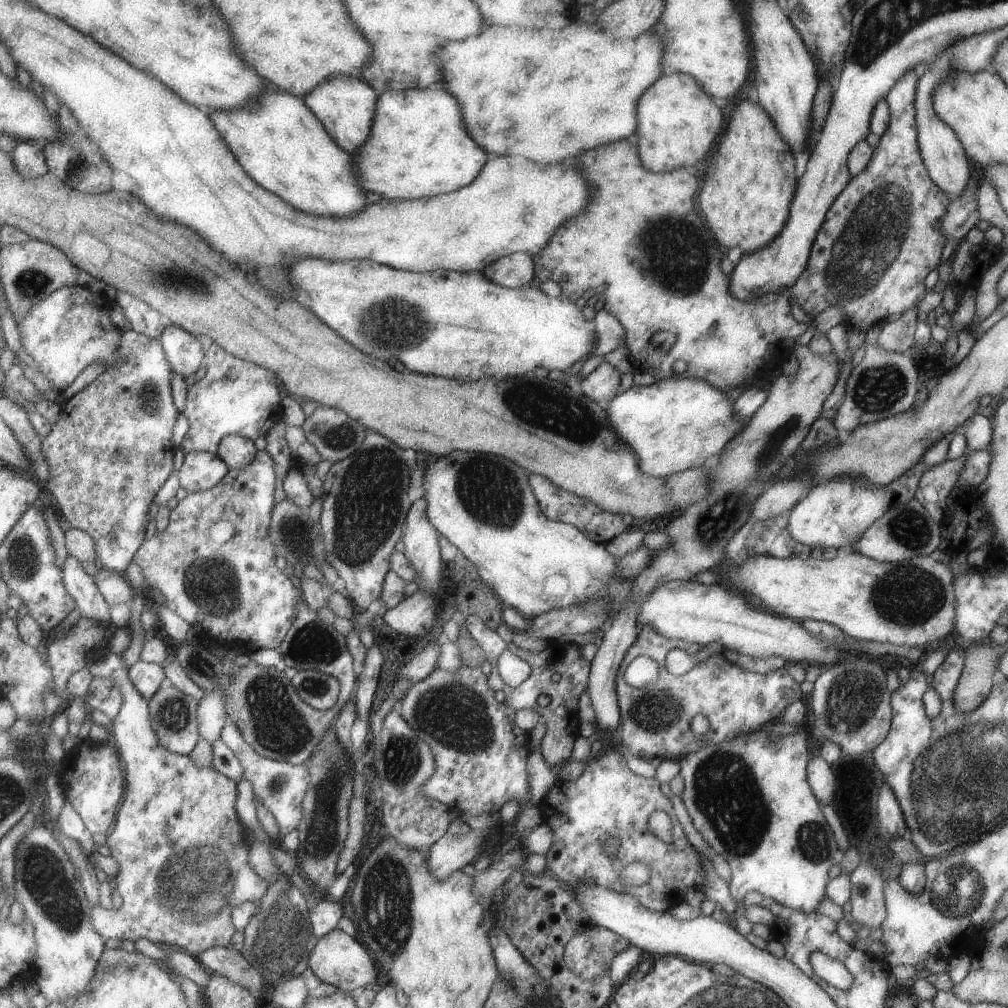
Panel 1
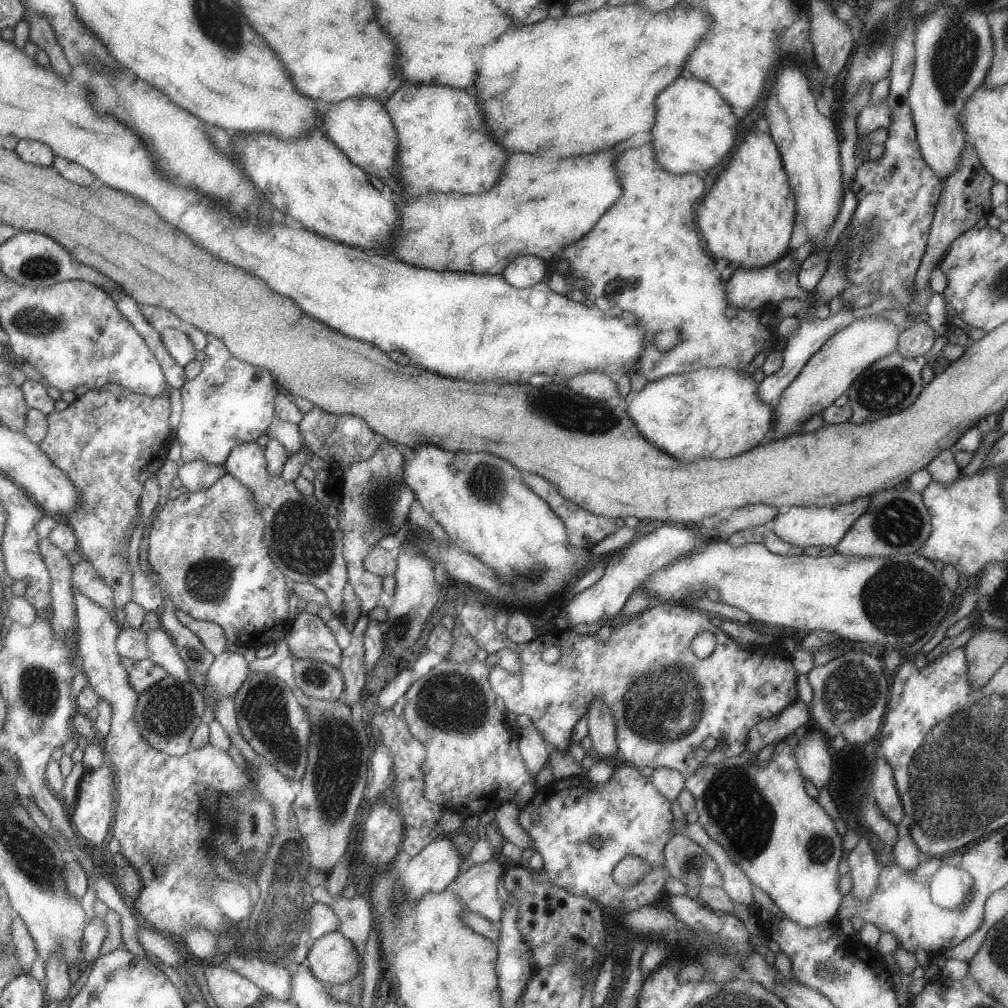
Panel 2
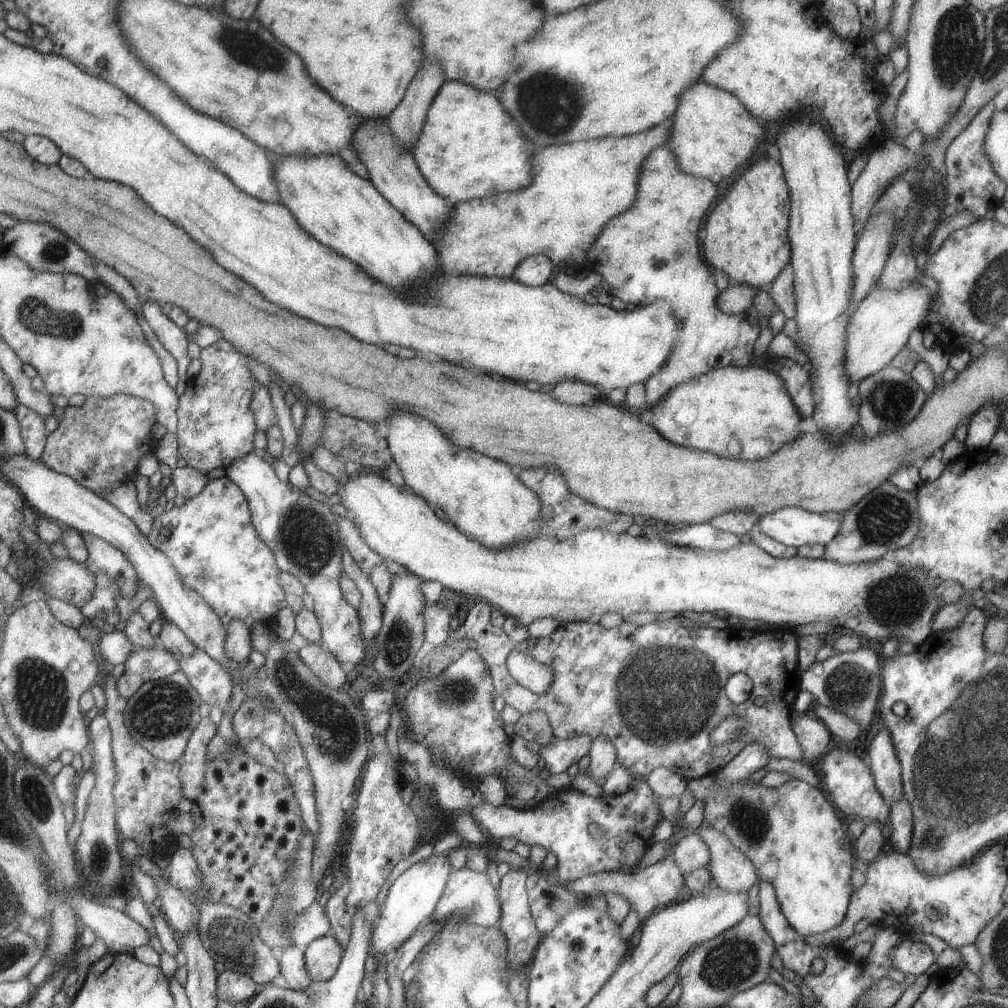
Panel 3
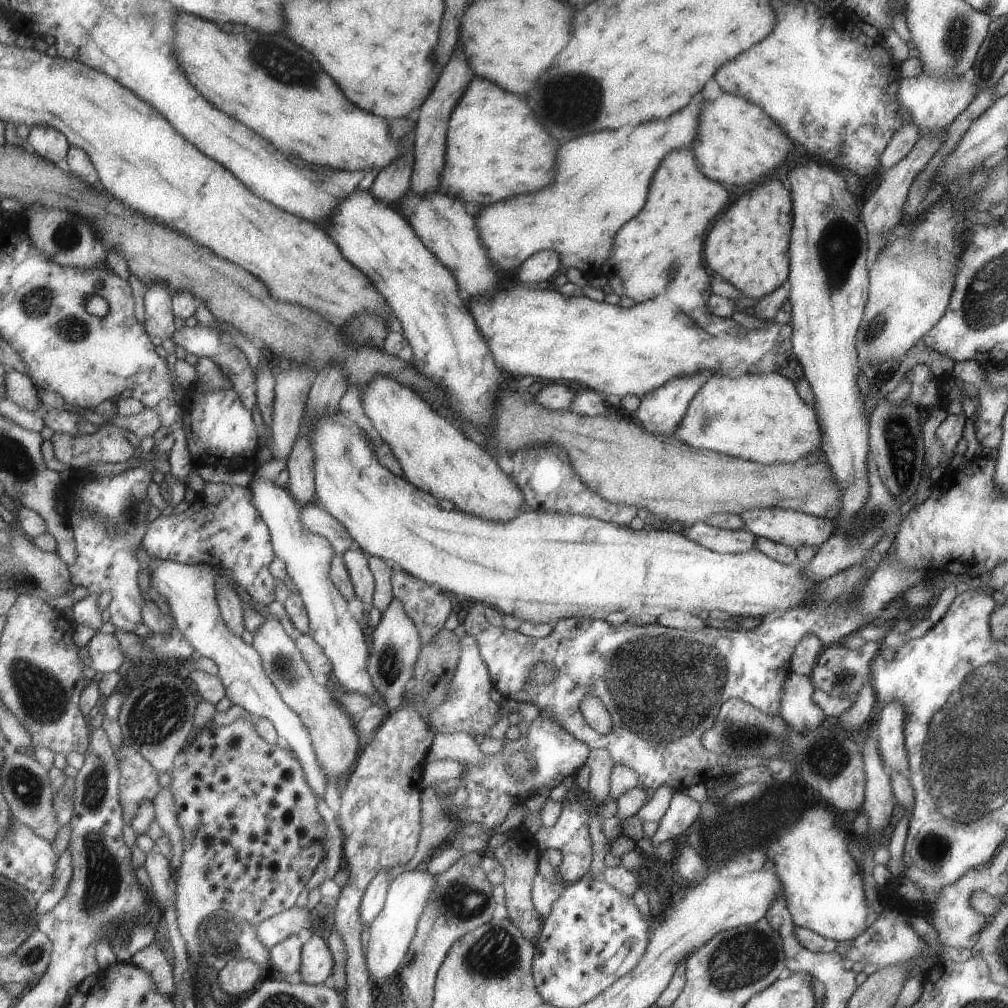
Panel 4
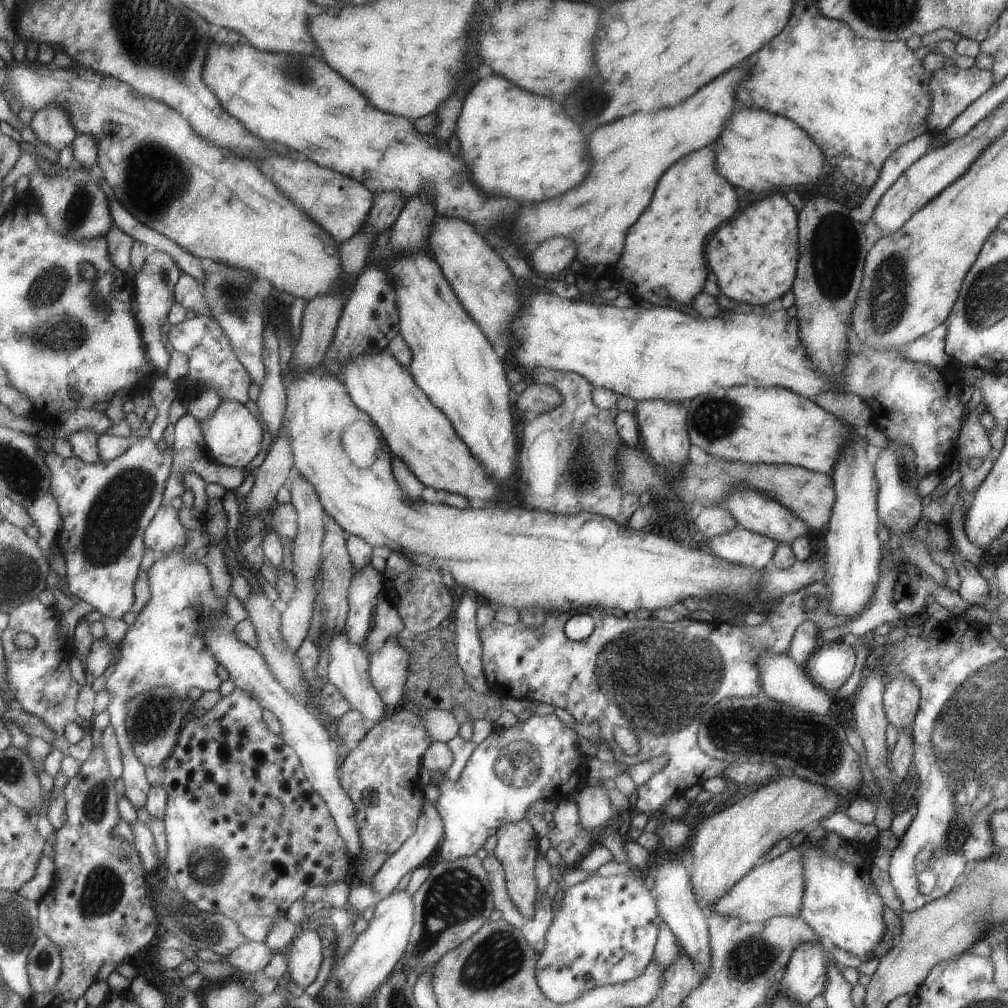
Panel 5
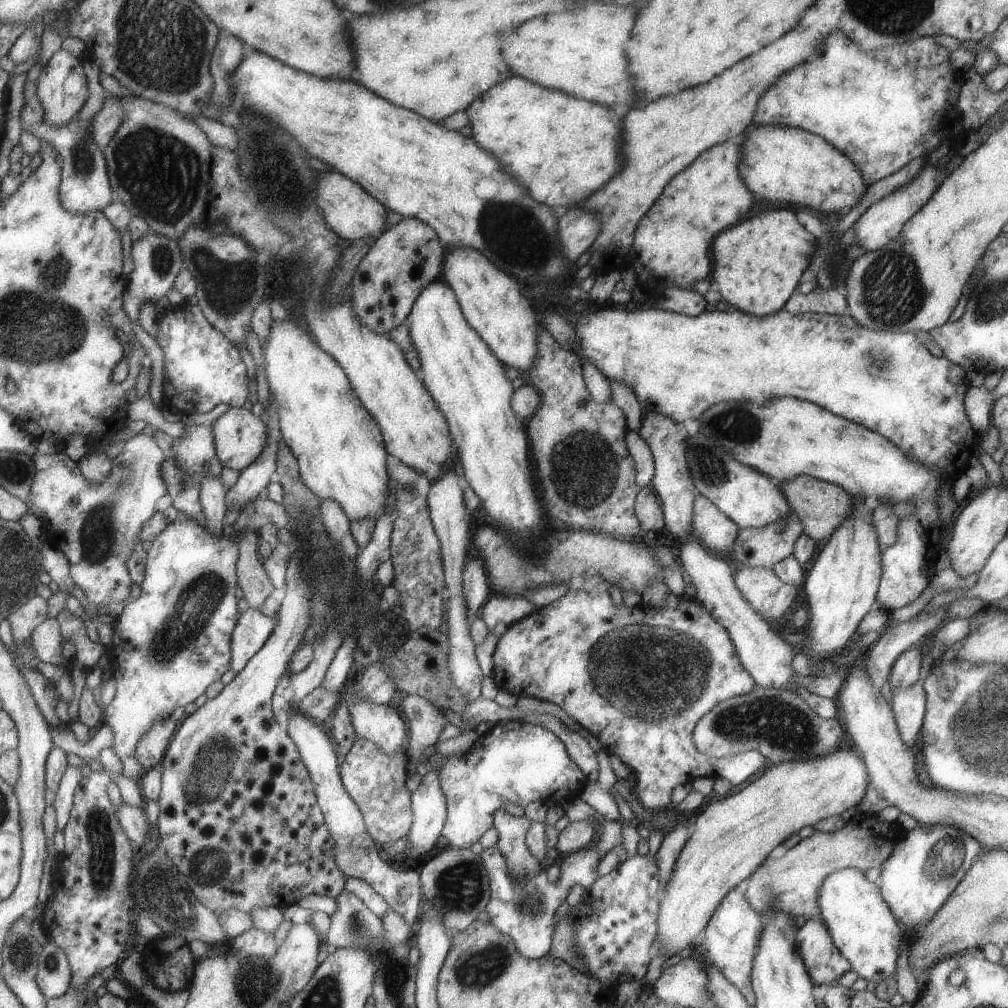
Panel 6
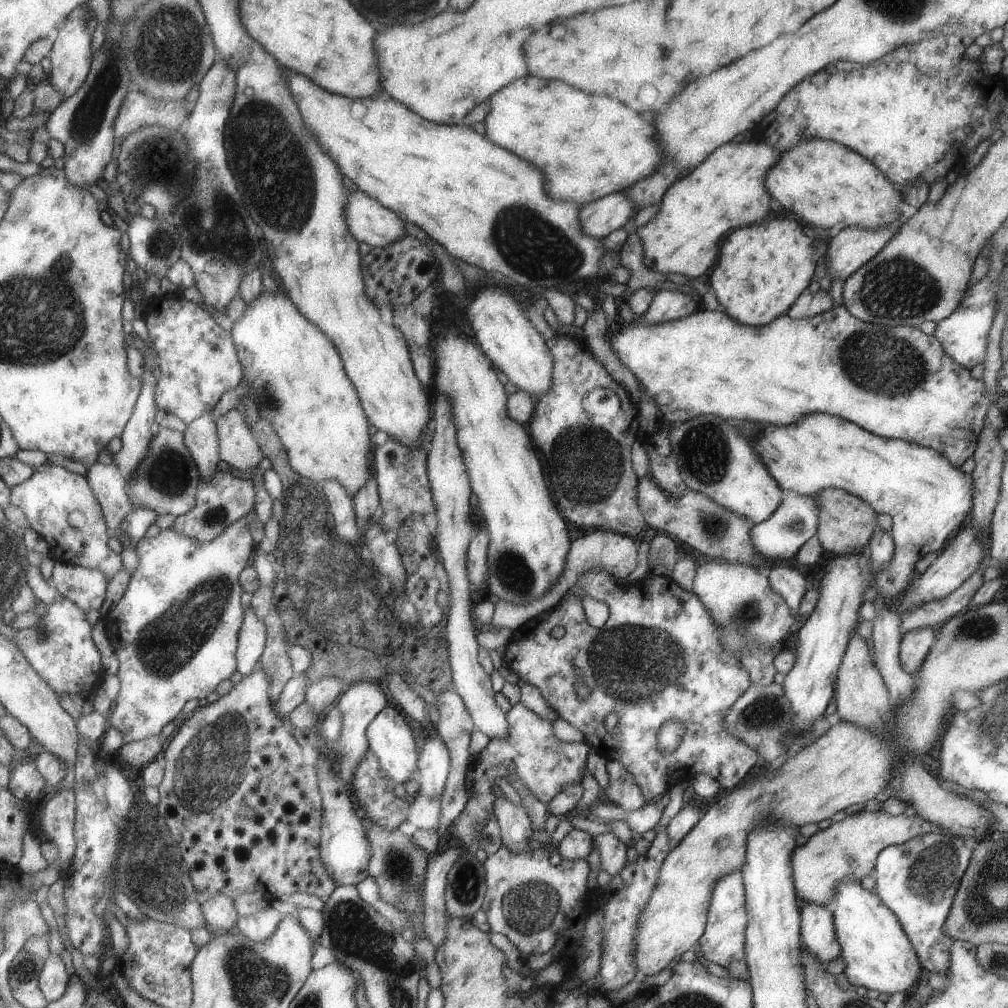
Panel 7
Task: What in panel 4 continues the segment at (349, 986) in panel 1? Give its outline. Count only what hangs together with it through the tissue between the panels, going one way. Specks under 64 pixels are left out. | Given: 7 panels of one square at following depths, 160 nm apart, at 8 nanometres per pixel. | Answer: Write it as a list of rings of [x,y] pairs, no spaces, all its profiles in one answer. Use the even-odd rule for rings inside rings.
[[[315,932],[303,947],[302,967],[299,972],[301,980],[309,984],[321,984],[331,976],[333,968],[332,951]]]

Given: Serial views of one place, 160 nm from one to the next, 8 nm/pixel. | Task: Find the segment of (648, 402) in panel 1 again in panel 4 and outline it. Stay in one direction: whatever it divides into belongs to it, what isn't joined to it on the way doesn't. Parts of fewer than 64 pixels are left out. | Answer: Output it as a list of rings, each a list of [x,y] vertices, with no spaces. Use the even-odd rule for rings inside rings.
[[[745,373],[737,378],[711,374],[689,401],[672,434],[690,447],[762,465],[793,462],[821,450],[815,411],[801,400],[794,382],[777,373]]]

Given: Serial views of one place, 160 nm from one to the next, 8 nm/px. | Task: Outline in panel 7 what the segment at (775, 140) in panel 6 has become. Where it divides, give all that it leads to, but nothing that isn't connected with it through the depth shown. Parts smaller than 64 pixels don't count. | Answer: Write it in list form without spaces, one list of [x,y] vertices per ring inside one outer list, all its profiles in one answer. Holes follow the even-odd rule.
[[[805,139],[788,151],[781,151],[774,165],[764,176],[764,185],[771,198],[775,198],[785,210],[793,212],[802,224],[817,228],[833,228],[835,224],[845,227],[876,229],[898,221],[897,202],[903,201],[899,188],[887,180],[878,168],[854,150],[833,141]]]

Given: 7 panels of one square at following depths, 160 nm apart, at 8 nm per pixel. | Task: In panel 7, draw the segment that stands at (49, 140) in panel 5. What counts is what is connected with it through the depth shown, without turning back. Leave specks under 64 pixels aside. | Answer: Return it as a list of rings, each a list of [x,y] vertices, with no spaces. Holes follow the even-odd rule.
[[[81,5],[68,16],[54,37],[54,47],[50,52],[52,69],[47,79],[55,89],[63,93],[65,99],[80,90],[92,71],[94,57],[91,40],[93,40],[93,36],[87,32],[87,18],[89,16],[92,16],[91,11],[87,10],[85,5]]]

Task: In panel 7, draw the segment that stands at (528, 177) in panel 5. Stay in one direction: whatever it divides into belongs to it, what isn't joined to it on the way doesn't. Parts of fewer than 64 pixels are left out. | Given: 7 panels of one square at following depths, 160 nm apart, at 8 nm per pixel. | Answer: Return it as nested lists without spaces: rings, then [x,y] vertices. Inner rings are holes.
[[[527,74],[496,90],[491,96],[488,96],[485,102],[489,105],[489,110],[483,120],[485,122],[485,136],[493,144],[512,152],[521,160],[525,160],[525,162],[538,168],[544,174],[544,189],[553,200],[574,202],[580,206],[608,194],[619,193],[623,189],[630,187],[636,180],[650,175],[664,161],[664,153],[660,150],[660,145],[656,143],[656,136],[655,140],[653,140],[653,126],[647,120],[639,118],[639,114],[631,112],[629,108],[625,108],[619,102],[613,102],[607,96],[583,94],[583,92],[579,92],[575,88],[569,88],[568,84],[560,80],[545,80]]]

